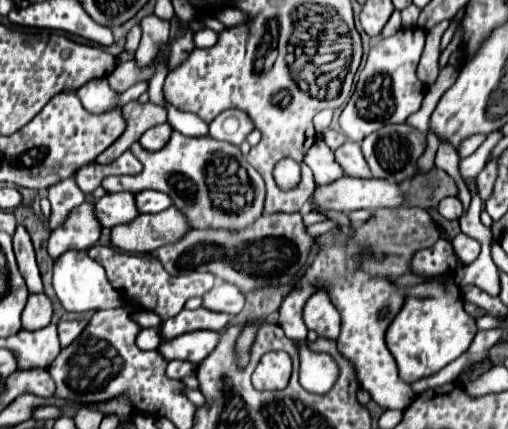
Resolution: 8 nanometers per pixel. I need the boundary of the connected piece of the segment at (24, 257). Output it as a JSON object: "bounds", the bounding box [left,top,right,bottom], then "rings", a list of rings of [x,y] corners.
{"bounds":[13,227,43,295],"rings":[[[17,227],[15,235],[13,235],[13,249],[15,249],[15,257],[17,257],[17,265],[19,271],[27,283],[29,293],[39,295],[43,291],[43,283],[41,283],[41,275],[39,275],[39,267],[35,261],[35,251],[29,239],[29,233],[25,231],[25,227]]]}

